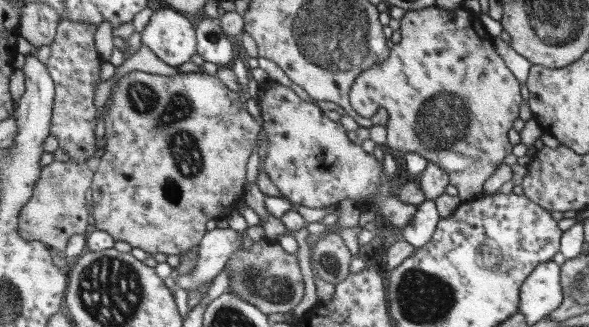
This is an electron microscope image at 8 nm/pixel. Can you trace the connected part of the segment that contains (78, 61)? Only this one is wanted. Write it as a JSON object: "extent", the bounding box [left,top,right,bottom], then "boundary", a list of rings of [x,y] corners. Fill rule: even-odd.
{"extent":[46,19,104,164],"boundary":[[[61,19],[46,63],[55,87],[50,135],[57,138],[59,149],[77,164],[86,163],[98,151],[98,141],[95,140],[95,87],[101,82],[101,64],[104,61],[96,48],[96,29],[97,26],[89,22]]]}

